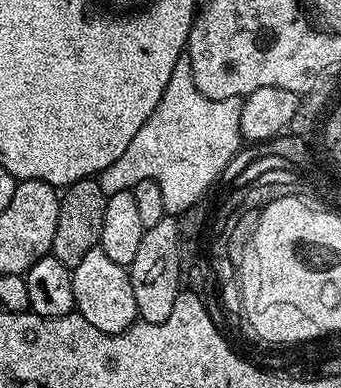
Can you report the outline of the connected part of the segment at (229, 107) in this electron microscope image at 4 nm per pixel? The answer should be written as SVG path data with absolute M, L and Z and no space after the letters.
M187 55L177 58L169 86L157 102L157 110L149 114L149 122L137 130L133 142L125 149L125 154L113 162L97 179L106 196L118 192L129 192L137 182L152 180L161 186L161 198L165 201L168 215L176 213L191 204L203 188L213 186L223 175L229 158L244 147L241 134L241 106L239 98L205 98L193 82L191 59Z

